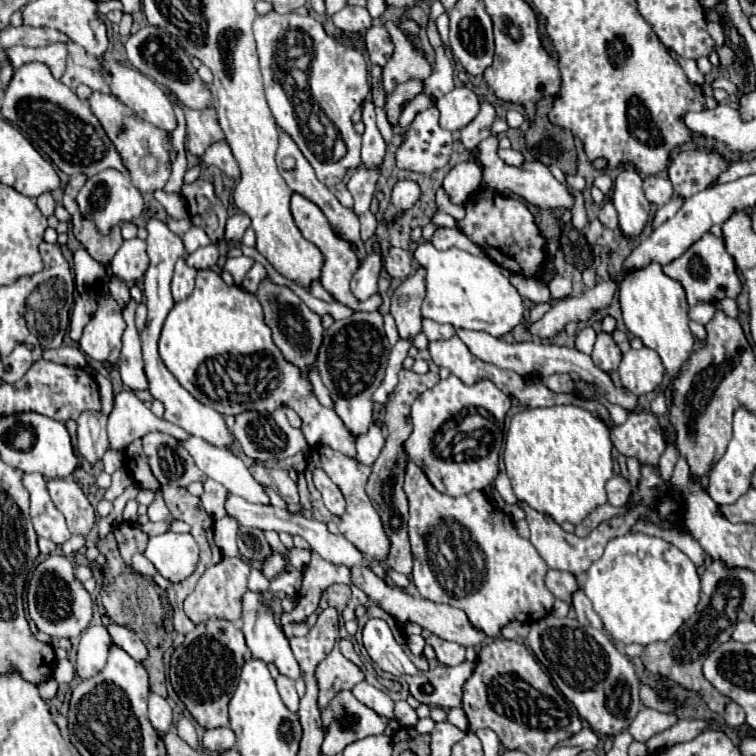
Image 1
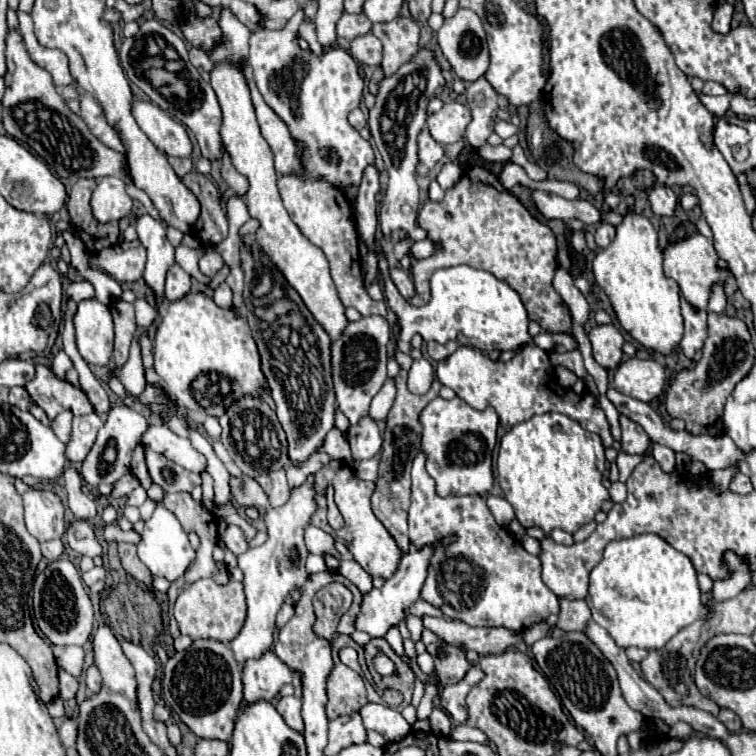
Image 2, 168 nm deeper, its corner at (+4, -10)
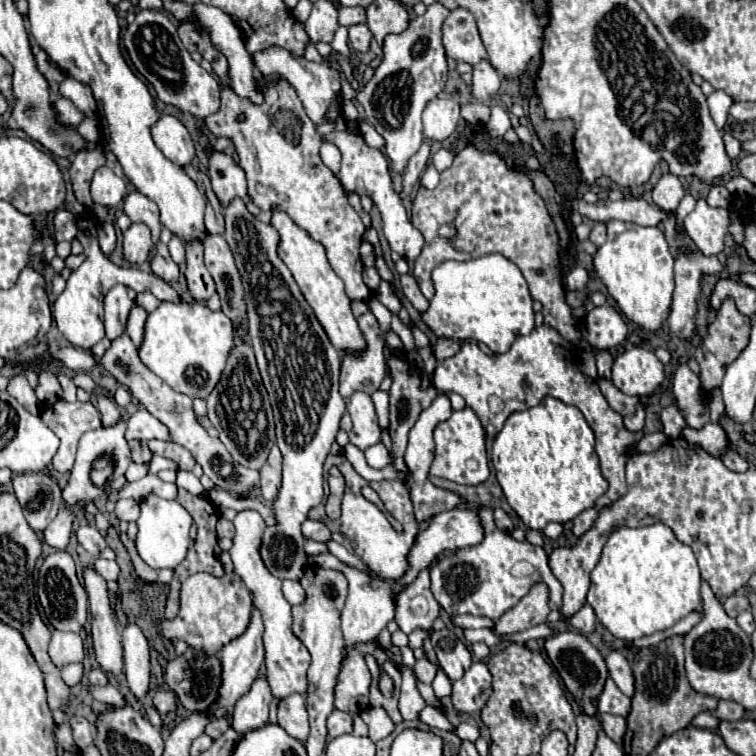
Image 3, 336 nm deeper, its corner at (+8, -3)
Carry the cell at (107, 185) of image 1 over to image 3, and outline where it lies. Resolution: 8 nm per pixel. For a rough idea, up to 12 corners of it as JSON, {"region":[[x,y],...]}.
{"region":[[108,167],[92,179],[92,201],[116,207],[126,197],[124,179]]}

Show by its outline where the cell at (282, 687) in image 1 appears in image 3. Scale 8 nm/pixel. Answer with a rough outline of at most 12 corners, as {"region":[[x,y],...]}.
{"region":[[304,695],[278,703],[278,725],[300,741],[308,737]]}

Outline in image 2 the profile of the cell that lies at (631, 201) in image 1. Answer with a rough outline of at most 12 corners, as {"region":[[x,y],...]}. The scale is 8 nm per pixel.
{"region":[[634,212],[592,270],[624,330],[674,352],[680,288]]}

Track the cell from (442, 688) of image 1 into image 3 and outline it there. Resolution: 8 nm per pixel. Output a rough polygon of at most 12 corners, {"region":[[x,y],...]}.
{"region":[[484,661],[452,683],[458,713],[476,713],[490,697],[492,675]]}

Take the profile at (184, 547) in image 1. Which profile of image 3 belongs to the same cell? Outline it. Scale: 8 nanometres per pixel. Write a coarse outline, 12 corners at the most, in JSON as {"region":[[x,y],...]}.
{"region":[[154,493],[142,499],[136,549],[152,569],[176,569],[192,517]]}

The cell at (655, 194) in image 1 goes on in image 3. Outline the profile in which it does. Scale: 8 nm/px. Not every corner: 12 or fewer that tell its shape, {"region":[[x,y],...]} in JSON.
{"region":[[662,175],[652,199],[662,211],[674,211],[686,195],[676,175]]}

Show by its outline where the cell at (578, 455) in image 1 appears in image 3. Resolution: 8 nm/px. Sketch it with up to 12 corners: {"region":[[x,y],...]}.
{"region":[[552,397],[512,413],[496,479],[526,527],[608,489],[594,433]]}

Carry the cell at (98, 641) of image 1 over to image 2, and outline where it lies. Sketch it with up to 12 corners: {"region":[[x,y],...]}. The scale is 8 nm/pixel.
{"region":[[96,666],[86,670],[86,686],[94,694],[102,688]]}

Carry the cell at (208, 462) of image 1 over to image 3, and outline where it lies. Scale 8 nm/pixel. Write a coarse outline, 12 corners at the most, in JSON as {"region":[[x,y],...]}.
{"region":[[138,409],[128,419],[126,439],[170,441],[166,425]]}

